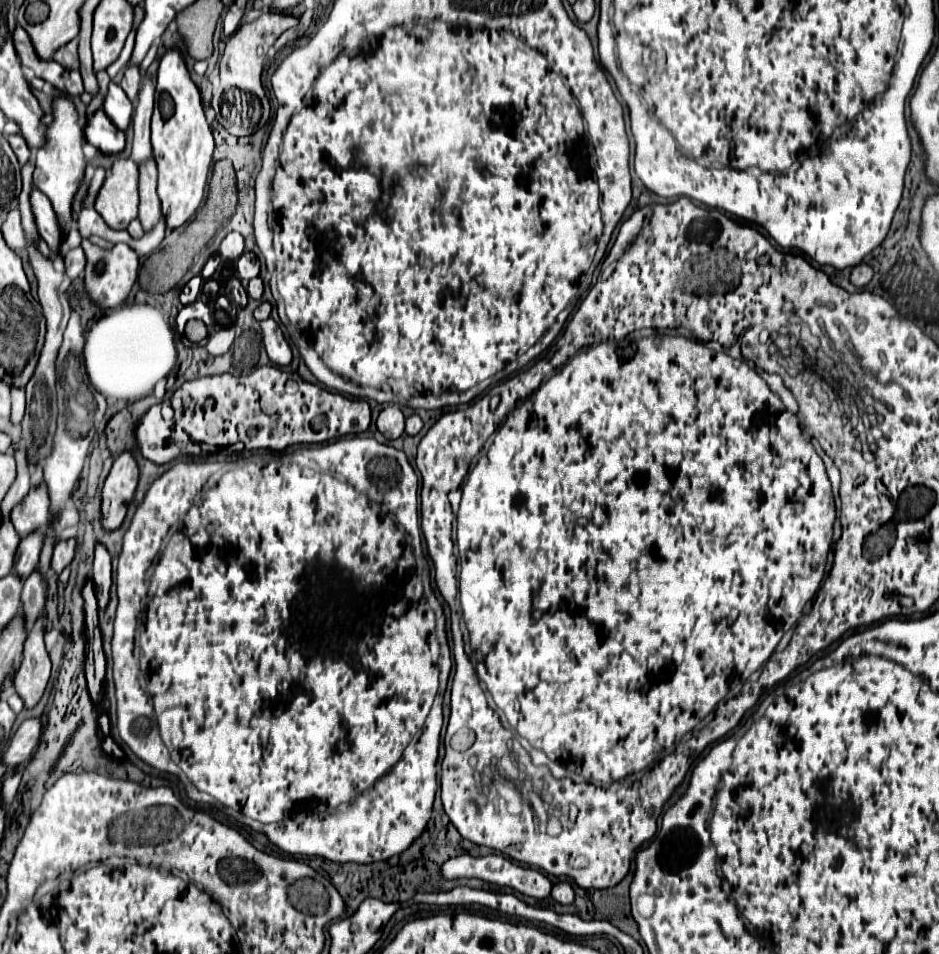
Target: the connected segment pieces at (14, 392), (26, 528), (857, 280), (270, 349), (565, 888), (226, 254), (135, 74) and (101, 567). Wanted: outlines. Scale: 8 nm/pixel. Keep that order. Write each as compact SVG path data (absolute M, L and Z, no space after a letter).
M11 387L11 423L21 423L25 413L25 390L23 388Z
M41 485L39 489L31 489L11 513L11 523L17 535L21 535L21 539L29 535L29 531L45 527L47 521L49 521L49 495L45 485Z
M859 263L857 267L853 267L851 275L849 275L849 281L855 285L855 287L865 287L873 277L873 269L867 265L867 263Z
M269 317L269 319L261 321L261 329L263 329L263 345L265 345L269 359L275 365L289 365L291 363L291 347L285 341L279 325Z
M561 881L557 885L553 885L553 891L551 891L551 897L563 905L571 905L573 899L575 899L575 891L573 887L567 883L567 881Z
M229 233L223 241L221 241L221 247L219 247L219 255L223 257L223 259L229 259L229 261L233 261L233 259L237 259L245 249L245 239L243 239L243 235L239 235L239 233Z
M129 67L121 79L121 89L127 93L127 97L131 101L135 101L137 93L139 93L139 83L141 83L141 75L139 75L139 69L137 67Z
M95 545L93 583L99 611L105 611L109 605L109 589L111 589L111 557L103 545Z

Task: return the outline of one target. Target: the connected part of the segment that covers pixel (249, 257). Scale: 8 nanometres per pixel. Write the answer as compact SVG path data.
M245 251L236 261L238 277L243 281L249 281L253 277L259 275L259 261L255 257L255 253Z

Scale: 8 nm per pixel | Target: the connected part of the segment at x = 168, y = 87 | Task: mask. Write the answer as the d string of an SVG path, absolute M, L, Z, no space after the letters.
M177 49L167 51L159 65L157 99L151 121L151 145L159 167L161 215L167 223L167 229L177 229L195 215L203 201L211 155L215 149L211 127L203 113L199 89L191 81L185 61Z

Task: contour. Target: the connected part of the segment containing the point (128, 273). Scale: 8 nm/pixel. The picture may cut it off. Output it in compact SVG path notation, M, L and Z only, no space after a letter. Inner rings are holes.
M83 241L81 247L85 249L85 255L87 255L83 285L85 285L85 293L89 295L89 299L95 301L101 309L111 309L111 307L121 305L127 299L133 283L137 281L137 273L139 273L137 253L133 249L129 249L129 245L125 245L125 243L117 243L113 249L101 249L101 247L91 245L89 241ZM97 263L103 263L101 273L95 273Z

